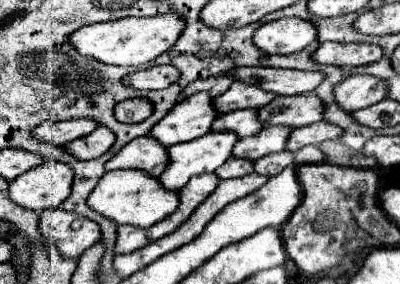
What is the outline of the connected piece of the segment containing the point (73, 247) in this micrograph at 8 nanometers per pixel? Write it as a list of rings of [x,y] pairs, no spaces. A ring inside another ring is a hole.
[[[62,207],[46,209],[42,213],[40,227],[46,241],[54,243],[66,259],[80,259],[80,253],[92,247],[102,235],[98,223]]]

